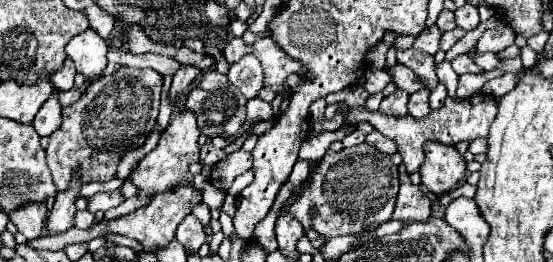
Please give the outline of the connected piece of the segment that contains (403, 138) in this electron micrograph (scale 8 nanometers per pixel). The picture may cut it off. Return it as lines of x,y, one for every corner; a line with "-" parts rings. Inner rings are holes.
478,94
478,96
470,96
470,98
458,98
458,100
452,100
452,98
446,98
444,106
436,112
430,112
426,118
412,118
412,116
384,116
380,112
370,112
366,110
364,106
362,108
348,108
348,116
346,116
346,124
350,126
356,126
358,122
370,122
380,134
392,138
396,144
398,144
398,152
404,160
404,166
406,170
412,174
420,168
422,160
424,160
424,142
428,140
438,140
442,144
448,144
448,146
454,146
462,140
476,140
476,138
486,138
488,136
488,130
490,130
490,124
494,122
494,116
498,112
498,104
492,96
484,96
484,94

